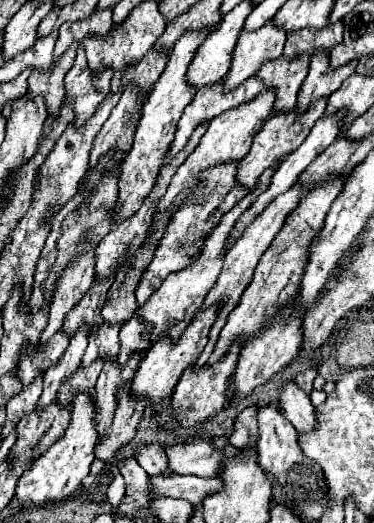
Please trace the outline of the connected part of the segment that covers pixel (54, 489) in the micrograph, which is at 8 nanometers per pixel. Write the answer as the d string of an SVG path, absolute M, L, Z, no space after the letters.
M80 393L72 401L72 419L64 435L54 445L50 445L42 453L42 457L32 461L30 467L24 471L22 479L18 481L16 499L24 507L62 501L80 487L82 479L90 473L90 463L94 461L94 445L98 441L98 429L94 417L96 417L96 401L90 395Z

